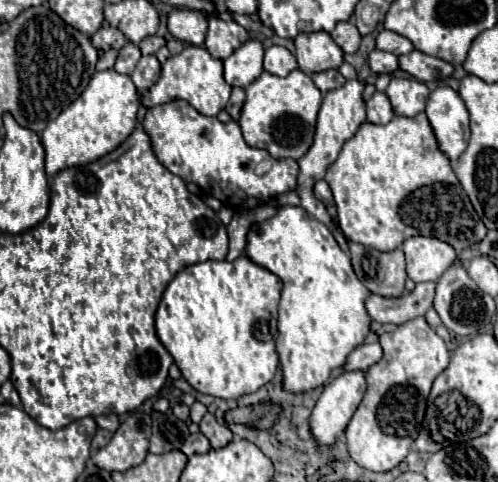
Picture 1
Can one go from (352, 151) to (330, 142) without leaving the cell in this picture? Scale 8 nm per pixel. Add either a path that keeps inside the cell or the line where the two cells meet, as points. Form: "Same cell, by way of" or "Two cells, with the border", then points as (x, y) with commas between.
Two cells, with the border (323, 179), (328, 167), (340, 156), (344, 143), (351, 139), (360, 128), (360, 125), (367, 120)

